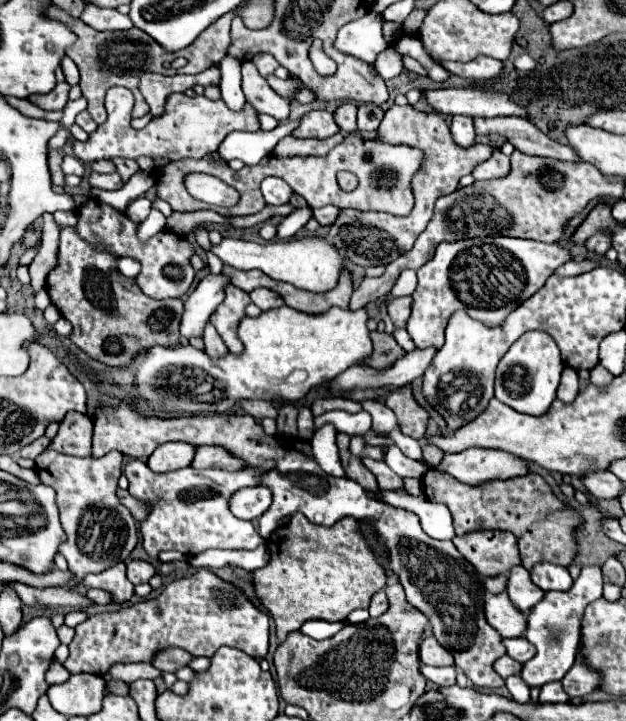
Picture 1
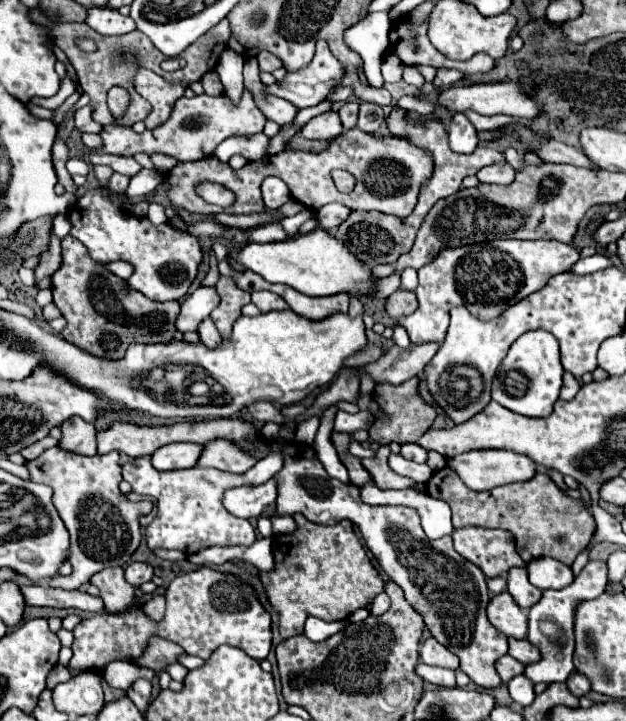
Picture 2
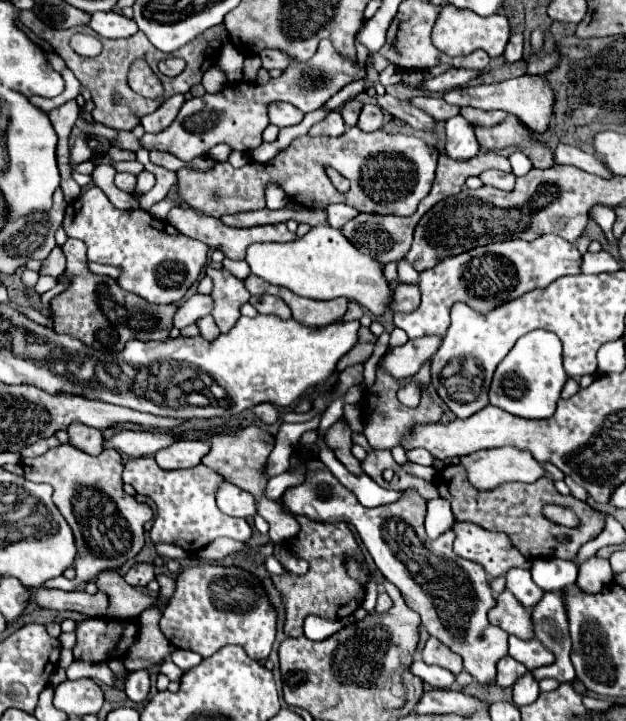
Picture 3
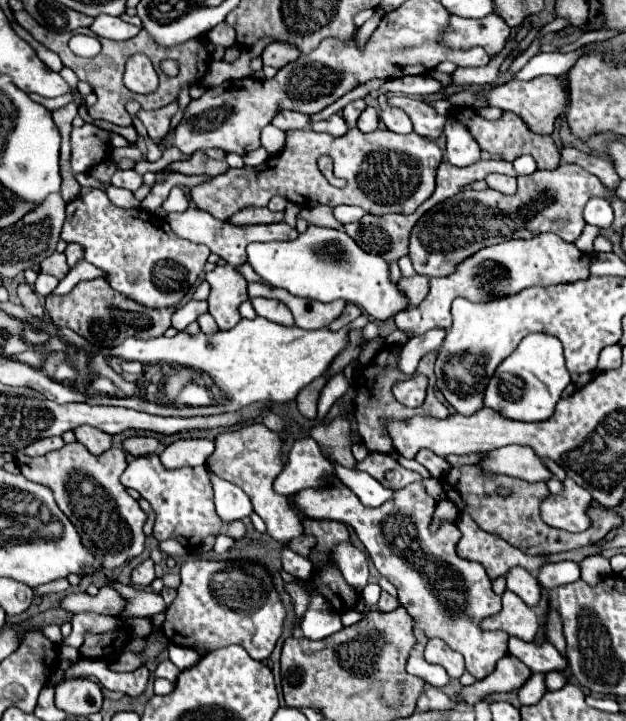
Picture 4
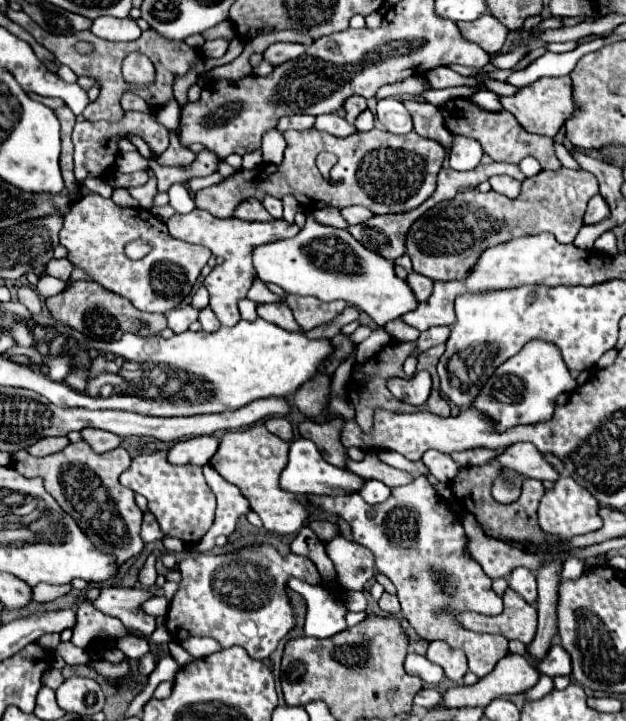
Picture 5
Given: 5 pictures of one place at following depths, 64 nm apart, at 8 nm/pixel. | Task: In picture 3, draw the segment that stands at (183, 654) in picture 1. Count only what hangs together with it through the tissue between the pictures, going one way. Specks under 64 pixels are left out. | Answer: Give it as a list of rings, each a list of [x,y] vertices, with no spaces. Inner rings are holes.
[[[156,576],[156,580],[160,584],[158,600],[156,600],[156,604],[152,608],[146,608],[142,612],[142,616],[138,618],[140,624],[142,624],[142,636],[130,648],[130,654],[126,654],[126,658],[122,658],[124,666],[130,672],[148,670],[152,666],[158,666],[162,660],[166,660],[176,650],[164,638],[164,634],[158,628],[158,622],[160,622],[160,616],[162,616],[162,606],[172,596],[172,590],[174,590],[174,578],[170,578],[170,576]]]

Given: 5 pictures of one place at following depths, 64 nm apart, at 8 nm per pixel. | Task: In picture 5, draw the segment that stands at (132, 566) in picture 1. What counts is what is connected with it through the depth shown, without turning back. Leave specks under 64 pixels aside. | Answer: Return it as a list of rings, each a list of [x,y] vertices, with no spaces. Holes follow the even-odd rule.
[[[148,556],[148,560],[144,562],[144,566],[138,572],[138,582],[146,588],[154,586],[156,582],[156,568],[154,568],[154,556]]]

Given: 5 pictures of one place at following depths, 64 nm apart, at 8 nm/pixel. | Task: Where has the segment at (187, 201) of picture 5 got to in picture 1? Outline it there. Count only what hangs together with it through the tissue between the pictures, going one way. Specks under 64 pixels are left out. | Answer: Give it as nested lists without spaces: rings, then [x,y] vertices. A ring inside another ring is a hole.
[[[152,208],[150,216],[138,226],[138,240],[148,242],[154,234],[162,232],[164,228],[166,228],[166,216],[162,212],[158,212],[156,208]]]

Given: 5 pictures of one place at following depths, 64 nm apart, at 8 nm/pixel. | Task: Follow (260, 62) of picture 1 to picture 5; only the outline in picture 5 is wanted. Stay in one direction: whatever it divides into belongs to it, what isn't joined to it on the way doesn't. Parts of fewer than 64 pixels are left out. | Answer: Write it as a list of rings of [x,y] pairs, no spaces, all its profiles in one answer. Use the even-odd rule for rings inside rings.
[[[276,42],[272,46],[266,48],[264,52],[264,60],[270,62],[272,66],[280,66],[288,60],[294,60],[298,58],[302,52],[306,50],[304,44],[288,44],[288,42]]]

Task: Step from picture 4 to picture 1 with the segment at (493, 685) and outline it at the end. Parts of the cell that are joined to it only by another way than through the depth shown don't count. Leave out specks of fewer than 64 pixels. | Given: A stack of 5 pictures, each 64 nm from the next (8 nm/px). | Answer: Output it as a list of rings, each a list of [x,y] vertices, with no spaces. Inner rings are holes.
[[[502,656],[502,658],[498,658],[498,660],[494,662],[494,670],[496,670],[502,678],[508,678],[508,676],[512,676],[512,674],[520,674],[520,668],[522,668],[522,664],[514,662],[510,656]]]

